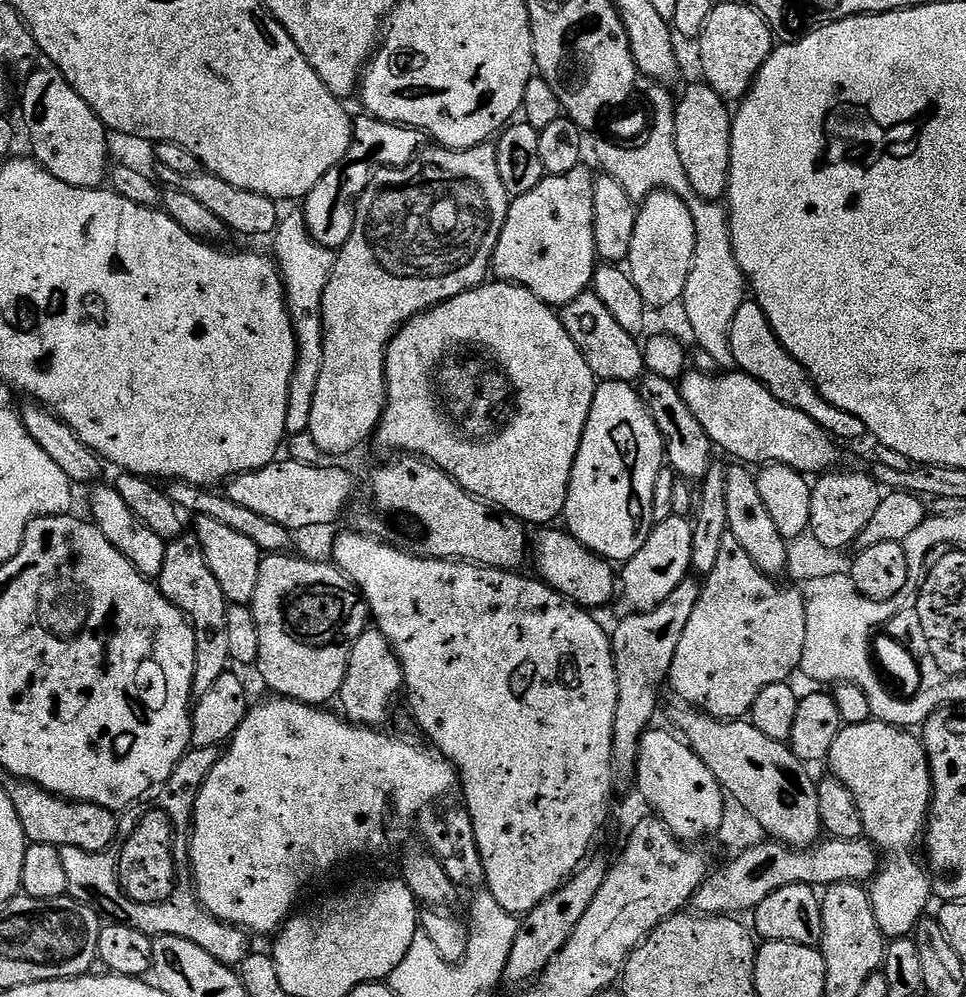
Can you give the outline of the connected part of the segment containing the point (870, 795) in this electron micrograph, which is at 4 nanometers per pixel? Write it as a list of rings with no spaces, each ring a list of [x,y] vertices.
[[[869,718],[858,725],[844,724],[826,761],[828,772],[848,789],[861,812],[863,835],[882,853],[882,863],[870,881],[868,897],[874,906],[874,919],[889,941],[911,937],[916,923],[925,919],[928,899],[933,899],[932,877],[925,865],[916,857],[916,843],[921,843],[928,822],[928,806],[932,803],[932,771],[923,739],[919,735],[892,724],[883,724]]]

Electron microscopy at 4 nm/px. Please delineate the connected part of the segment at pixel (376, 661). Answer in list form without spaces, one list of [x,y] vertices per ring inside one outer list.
[[[372,626],[352,643],[344,681],[338,697],[339,711],[357,726],[384,726],[392,712],[396,695],[403,693],[404,671],[390,642]]]

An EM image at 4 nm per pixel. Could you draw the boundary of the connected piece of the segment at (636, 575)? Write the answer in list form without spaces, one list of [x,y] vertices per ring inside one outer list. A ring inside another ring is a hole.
[[[672,515],[665,521],[653,523],[652,533],[646,538],[646,546],[642,546],[634,558],[627,560],[623,568],[618,584],[622,596],[624,592],[624,604],[629,613],[649,612],[654,610],[654,606],[662,606],[662,602],[666,602],[666,598],[670,598],[670,594],[674,594],[674,590],[678,590],[680,583],[689,579],[692,572],[692,520],[686,516]]]

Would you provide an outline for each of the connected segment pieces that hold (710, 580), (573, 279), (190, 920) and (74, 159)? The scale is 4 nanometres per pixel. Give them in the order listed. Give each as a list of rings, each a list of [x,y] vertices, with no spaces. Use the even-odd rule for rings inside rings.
[[[729,534],[722,538],[722,550],[718,550],[718,562],[714,562],[714,570],[710,570],[710,574],[703,577],[698,606],[694,606],[694,614],[690,614],[690,622],[686,622],[686,630],[682,630],[682,639],[678,641],[678,650],[674,650],[674,662],[668,671],[667,683],[672,684],[673,690],[684,699],[681,701],[685,705],[698,708],[716,720],[739,720],[751,713],[758,694],[762,694],[766,686],[785,683],[789,679],[788,675],[800,668],[805,646],[806,606],[803,591],[799,587],[783,588],[773,577],[762,574],[762,570],[758,570],[758,566],[750,562],[750,554],[746,554],[746,550],[742,550],[742,546],[738,546],[735,538]]]
[[[581,166],[570,170],[570,174],[562,174],[561,176],[545,175],[543,182],[538,186],[534,186],[534,190],[530,190],[530,194],[522,194],[515,197],[508,205],[508,217],[502,226],[502,234],[498,238],[498,246],[492,255],[491,271],[496,272],[495,279],[500,282],[509,284],[519,284],[521,288],[528,288],[535,294],[538,299],[544,301],[549,306],[563,306],[574,302],[574,298],[578,298],[583,292],[589,291],[592,286],[592,275],[598,267],[598,257],[596,247],[594,246],[594,182],[596,176],[587,166]]]
[[[192,748],[183,756],[176,764],[176,769],[170,774],[170,778],[162,785],[164,797],[158,802],[159,807],[164,810],[165,814],[172,820],[172,858],[177,869],[184,870],[179,873],[179,884],[172,892],[172,896],[161,904],[142,905],[132,901],[126,893],[120,889],[119,878],[117,876],[117,857],[110,856],[105,852],[87,852],[74,846],[66,845],[60,848],[62,854],[62,866],[66,869],[66,882],[68,883],[68,895],[72,899],[78,901],[79,904],[85,904],[88,908],[93,908],[96,915],[105,921],[113,924],[121,924],[122,926],[130,926],[134,930],[142,930],[142,934],[150,937],[158,936],[177,936],[178,938],[186,938],[190,942],[194,942],[194,946],[202,946],[202,950],[206,950],[206,954],[210,954],[214,958],[218,958],[218,962],[229,966],[239,966],[240,963],[248,957],[250,951],[249,933],[243,928],[237,928],[234,924],[227,924],[218,918],[214,918],[200,904],[193,891],[194,884],[191,869],[192,859],[190,858],[190,842],[192,841],[192,811],[196,805],[196,799],[200,793],[200,787],[203,786],[204,780],[210,774],[210,770],[218,761],[220,761],[222,752],[220,748]]]
[[[51,66],[43,67],[37,67],[24,84],[24,124],[32,143],[31,155],[37,164],[54,174],[54,178],[70,186],[99,188],[110,172],[109,133],[92,107],[74,91],[70,82],[66,82],[64,75]]]

